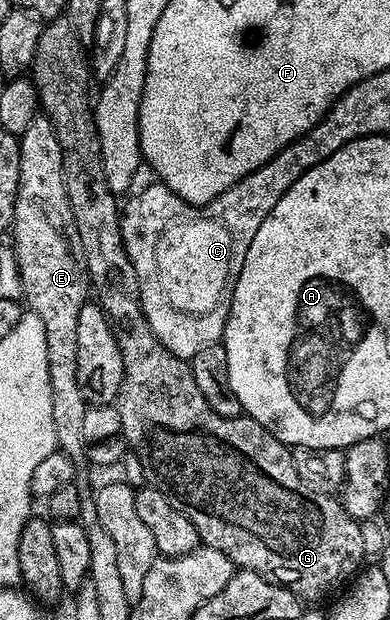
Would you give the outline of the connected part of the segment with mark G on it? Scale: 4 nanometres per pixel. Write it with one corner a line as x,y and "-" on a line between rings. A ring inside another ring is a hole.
52,18
45,23
42,34
38,38
38,50
34,50
34,58
32,59
32,67
30,69
30,79
36,85
36,94
39,103
42,105
43,115
48,117
49,122
54,126
54,134
58,138
58,146
62,146
62,162
64,163
64,181
66,182
66,190
70,198
70,206
74,214
74,222
80,231
82,238
82,250
84,257
88,263
88,279
91,287
94,289
94,294
98,297
98,303
104,312
107,313
108,319
112,321
116,337
118,338
118,346
122,350
122,366
124,367
124,381
120,387
120,395
118,397
118,407
120,410
120,426
122,429
123,439
128,439
133,449
138,453
144,464
157,476
159,483
174,497
175,503
179,505
183,511
188,513
190,519
194,522
194,526
198,530
201,541
209,548
217,548
222,550
222,554
226,554
232,560
233,565
237,569
247,570
249,572
259,572
261,576
268,577
274,584
281,584
284,588
289,588
296,593
301,601
320,600
332,587
335,586
339,580
347,581
365,563
364,560
364,532
361,521
356,520
351,516
343,503
335,495
326,492
317,492
316,489
310,487
298,474
298,470
292,461
292,448
284,444
278,437
273,436
268,429
263,428
262,425
253,420
247,414
238,416
223,416
218,414
206,402
206,398
202,398
202,390
198,390
198,382
194,382
194,374
192,373
192,366
189,361
183,360
182,357
174,355
170,350
166,350
162,346
162,342
154,334
154,330
148,325
148,319
144,316
142,310
142,302
140,301
140,283
138,282
138,274
134,270
134,262
130,262
130,254
126,254
126,246
124,239
120,233
120,213
122,211
121,205
118,203
117,193
110,190
110,186
106,182
106,170
102,166
102,142
98,138
98,130
96,129
96,117
94,115
94,104
90,99
88,100
88,80
90,81
90,56
86,51
85,41
80,39
80,35
74,30
74,26
66,18

